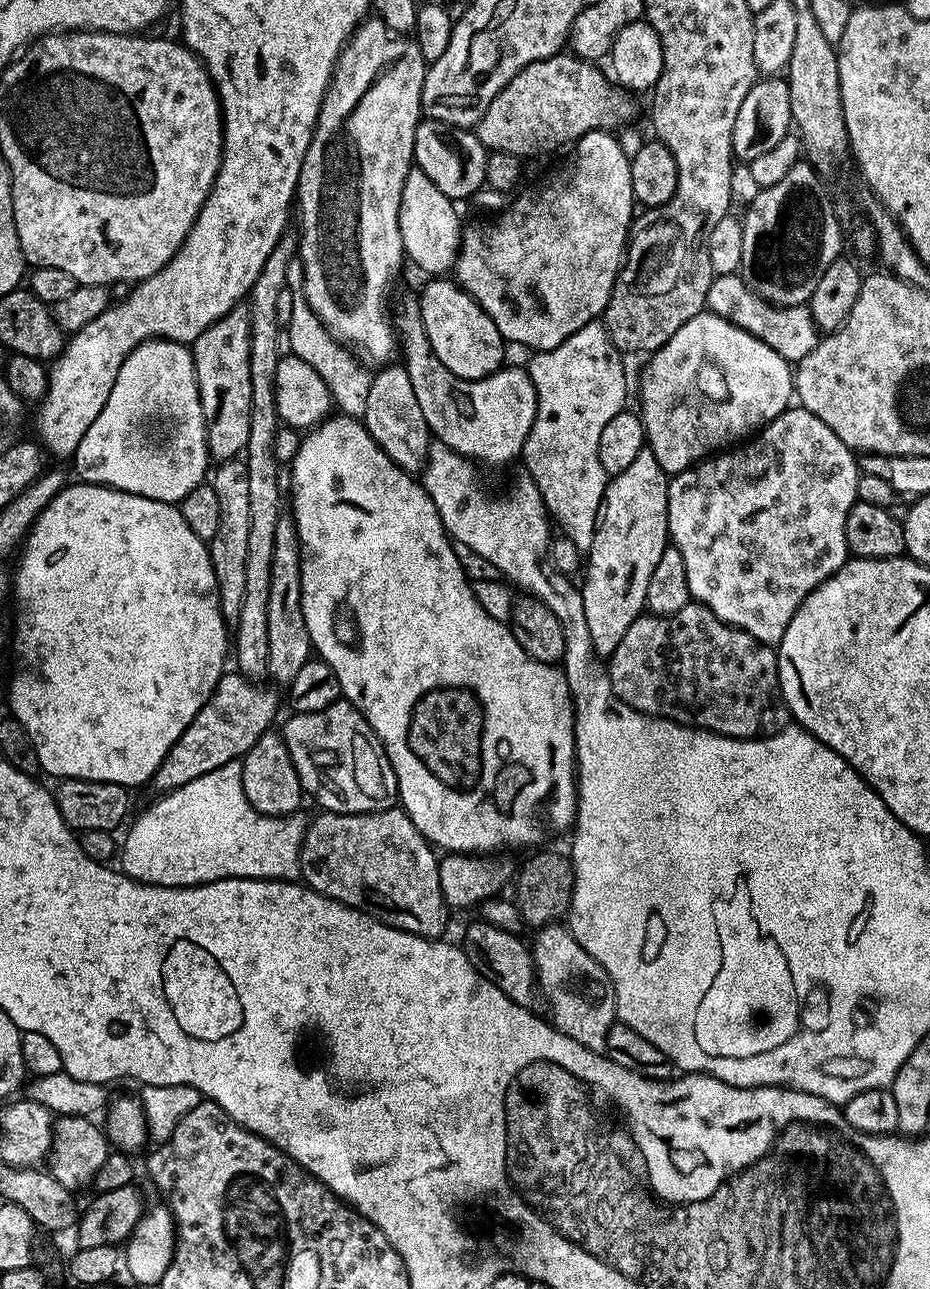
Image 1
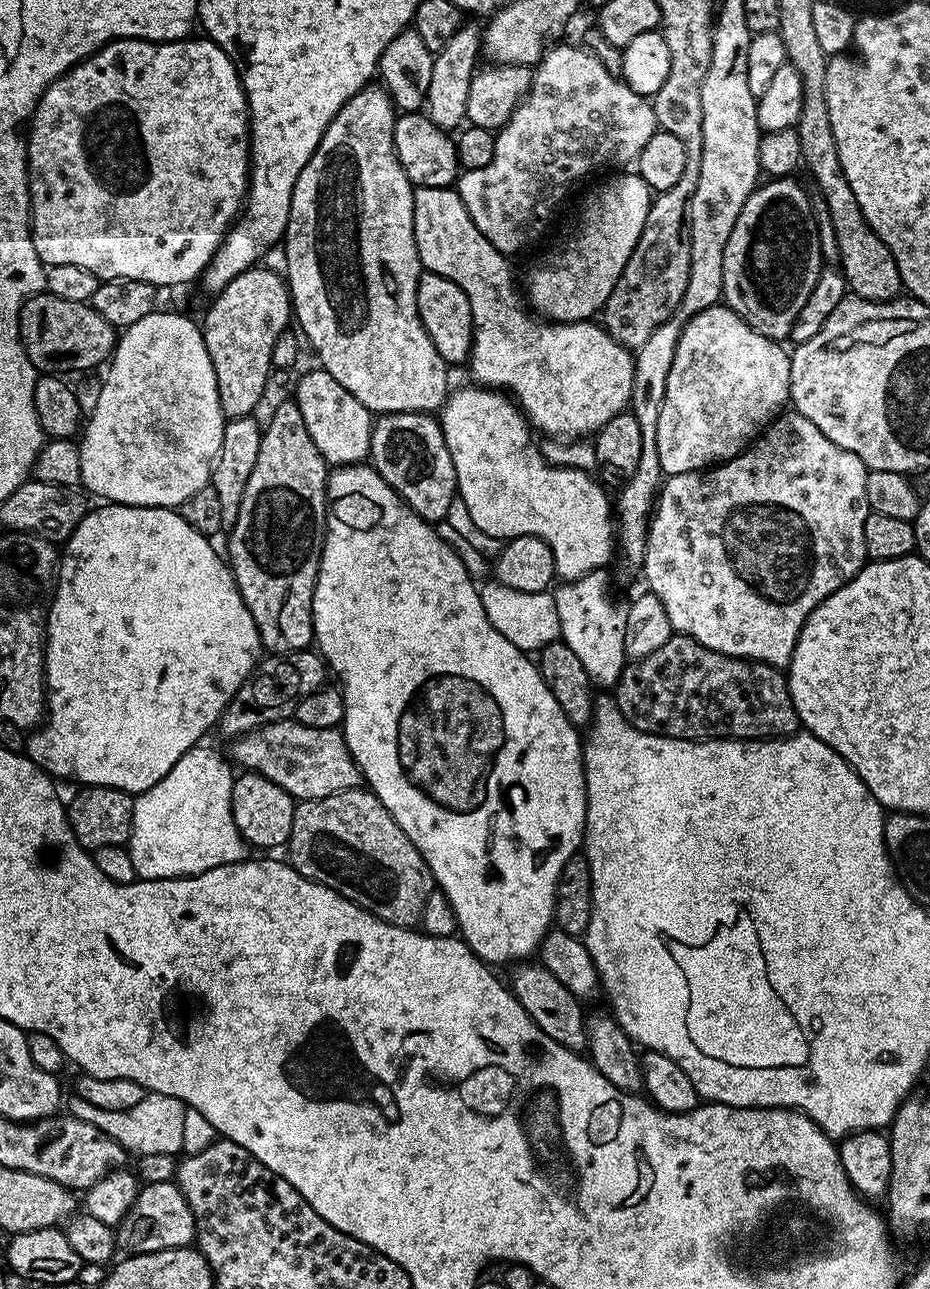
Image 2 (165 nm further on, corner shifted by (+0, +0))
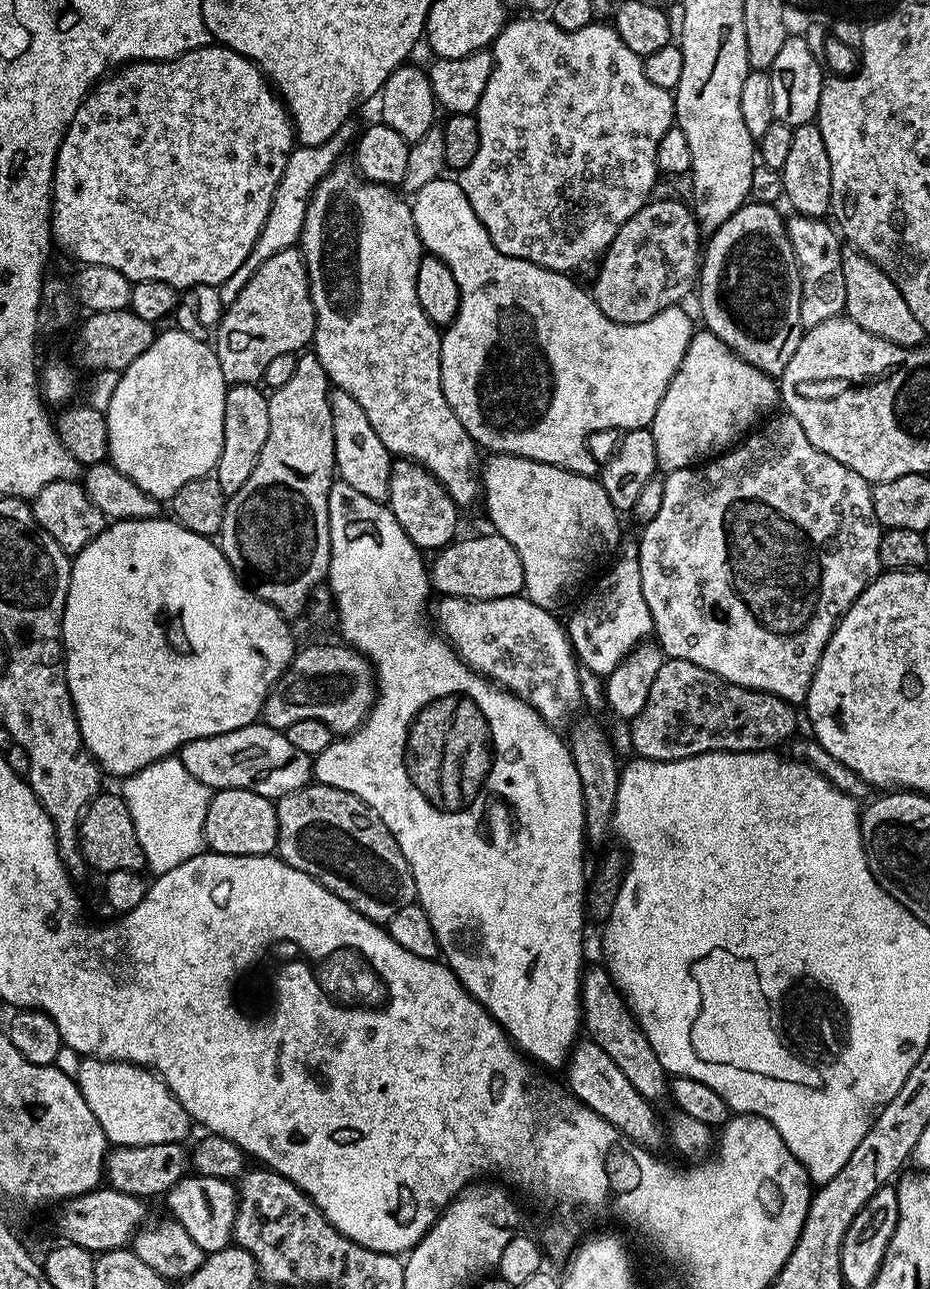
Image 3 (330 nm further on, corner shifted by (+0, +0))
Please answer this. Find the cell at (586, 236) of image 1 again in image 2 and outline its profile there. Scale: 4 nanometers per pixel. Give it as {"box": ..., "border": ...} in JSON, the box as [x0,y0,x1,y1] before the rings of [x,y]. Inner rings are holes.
{"box":[526,174,654,324],"border":[[[631,174],[632,176],[616,176],[613,180],[608,180],[588,201],[584,204],[584,209],[580,212],[580,221],[576,224],[576,233],[561,246],[557,252],[552,252],[532,273],[528,276],[528,292],[526,288],[526,300],[530,305],[531,311],[535,313],[537,317],[543,318],[548,322],[555,322],[557,324],[573,324],[579,320],[592,320],[593,317],[603,309],[605,302],[610,298],[610,294],[614,290],[614,286],[618,282],[618,278],[622,274],[622,270],[626,266],[626,262],[630,258],[630,254],[634,250],[634,246],[640,240],[640,235],[642,230],[646,226],[646,214],[650,210],[652,201],[654,199],[654,193],[651,188],[649,188],[646,181],[641,178],[638,174]]]}

